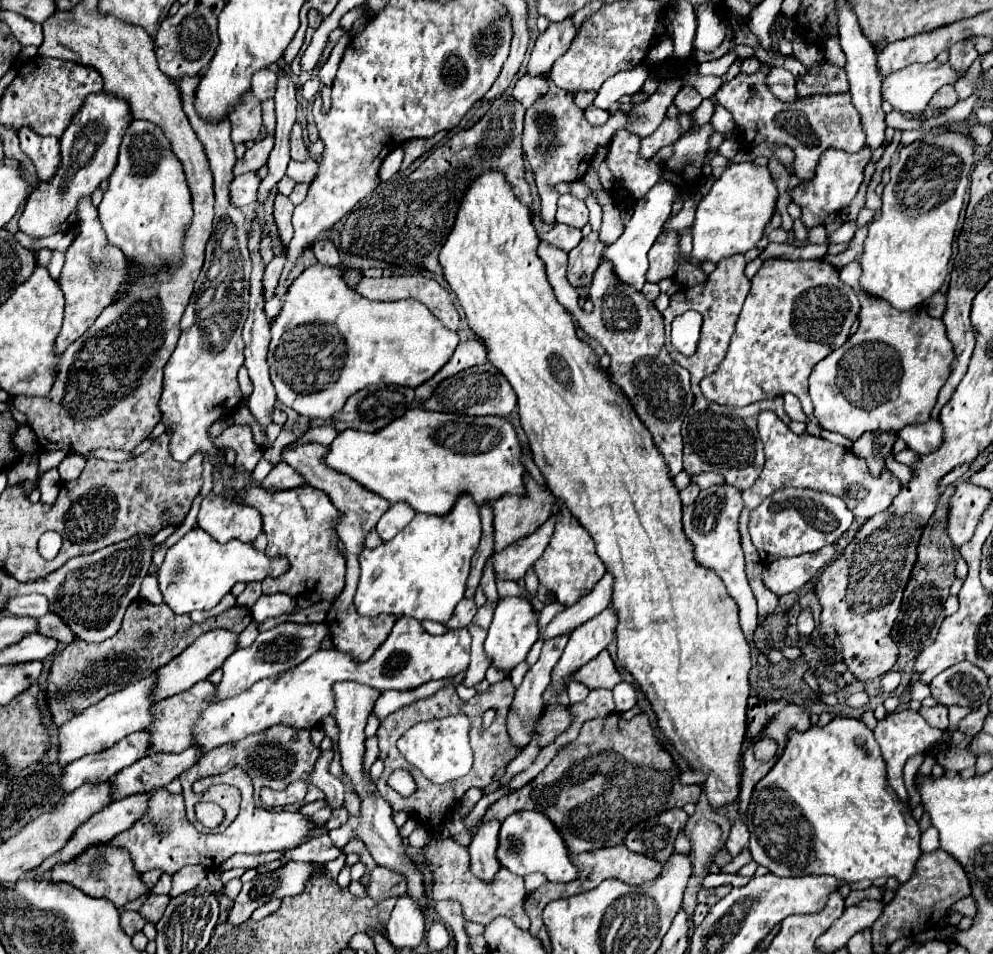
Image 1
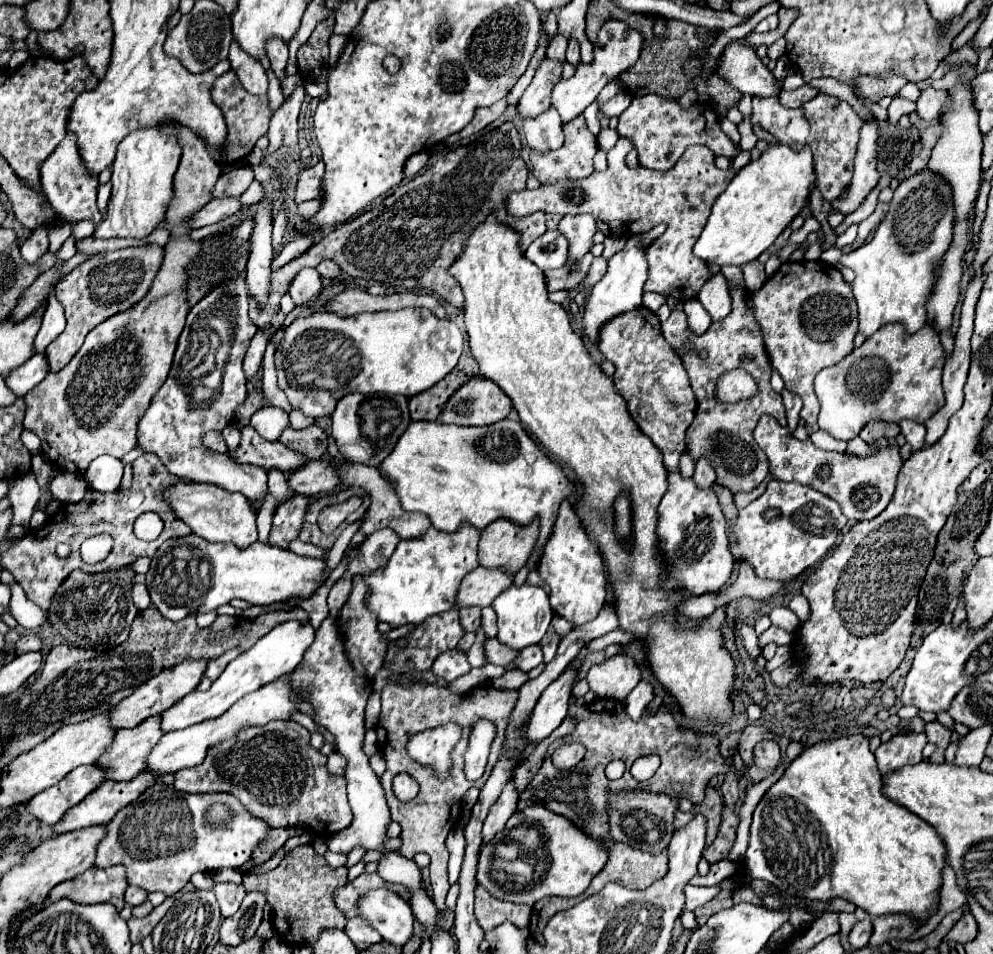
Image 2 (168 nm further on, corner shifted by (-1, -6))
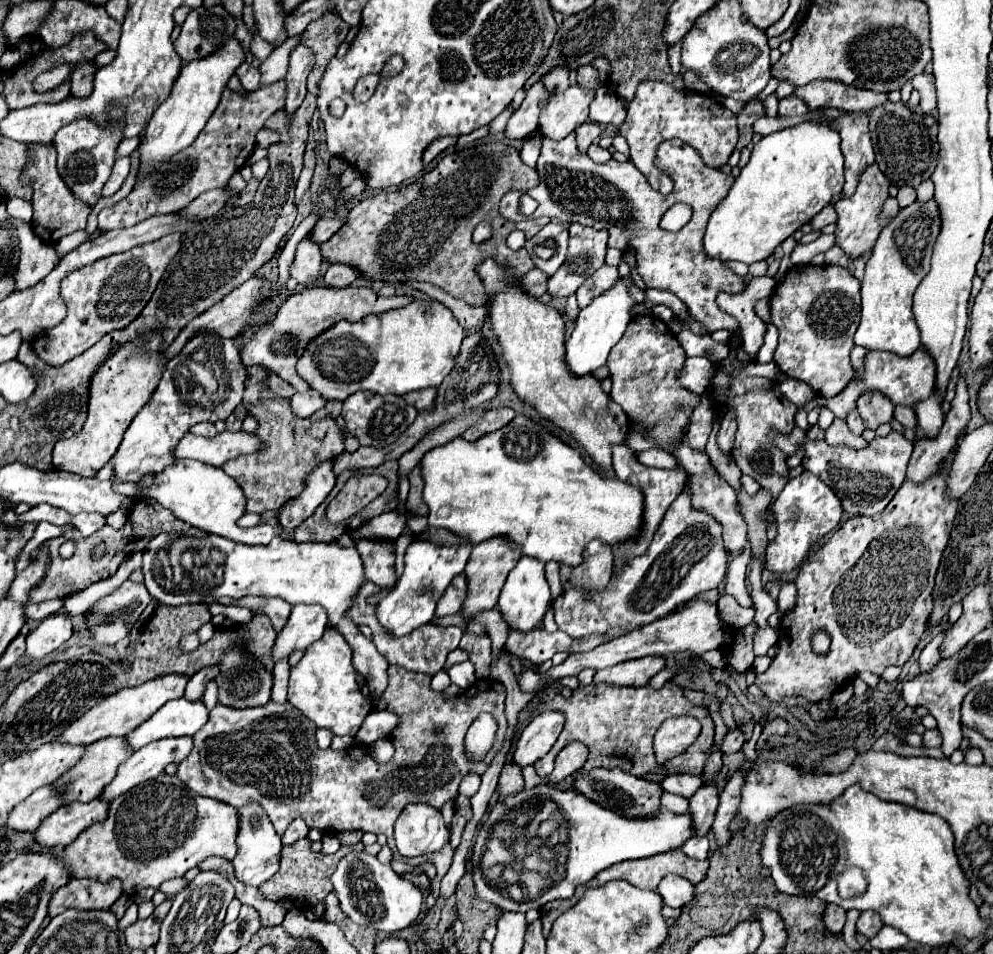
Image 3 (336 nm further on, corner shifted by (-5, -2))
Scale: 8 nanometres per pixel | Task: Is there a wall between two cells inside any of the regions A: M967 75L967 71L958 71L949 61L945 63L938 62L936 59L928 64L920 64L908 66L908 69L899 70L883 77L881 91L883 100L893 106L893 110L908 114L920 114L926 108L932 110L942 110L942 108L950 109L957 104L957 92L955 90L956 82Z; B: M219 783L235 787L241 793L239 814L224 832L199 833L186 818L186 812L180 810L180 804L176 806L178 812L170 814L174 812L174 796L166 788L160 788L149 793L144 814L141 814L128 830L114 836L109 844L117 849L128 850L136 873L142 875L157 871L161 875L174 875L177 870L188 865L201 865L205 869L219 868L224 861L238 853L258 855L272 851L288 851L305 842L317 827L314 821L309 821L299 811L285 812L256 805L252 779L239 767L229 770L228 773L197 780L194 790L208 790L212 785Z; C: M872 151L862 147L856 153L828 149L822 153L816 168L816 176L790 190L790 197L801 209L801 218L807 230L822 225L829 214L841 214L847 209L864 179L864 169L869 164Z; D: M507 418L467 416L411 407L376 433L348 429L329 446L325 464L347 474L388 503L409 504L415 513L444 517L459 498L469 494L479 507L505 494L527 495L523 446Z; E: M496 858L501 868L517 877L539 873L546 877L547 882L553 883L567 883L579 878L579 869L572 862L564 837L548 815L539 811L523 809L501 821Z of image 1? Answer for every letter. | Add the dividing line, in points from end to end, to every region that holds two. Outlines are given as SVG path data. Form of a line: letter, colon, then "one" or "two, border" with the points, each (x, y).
A: two, border (954, 85), (947, 84), (940, 87), (929, 99), (927, 107)
B: one
C: one
D: one
E: one

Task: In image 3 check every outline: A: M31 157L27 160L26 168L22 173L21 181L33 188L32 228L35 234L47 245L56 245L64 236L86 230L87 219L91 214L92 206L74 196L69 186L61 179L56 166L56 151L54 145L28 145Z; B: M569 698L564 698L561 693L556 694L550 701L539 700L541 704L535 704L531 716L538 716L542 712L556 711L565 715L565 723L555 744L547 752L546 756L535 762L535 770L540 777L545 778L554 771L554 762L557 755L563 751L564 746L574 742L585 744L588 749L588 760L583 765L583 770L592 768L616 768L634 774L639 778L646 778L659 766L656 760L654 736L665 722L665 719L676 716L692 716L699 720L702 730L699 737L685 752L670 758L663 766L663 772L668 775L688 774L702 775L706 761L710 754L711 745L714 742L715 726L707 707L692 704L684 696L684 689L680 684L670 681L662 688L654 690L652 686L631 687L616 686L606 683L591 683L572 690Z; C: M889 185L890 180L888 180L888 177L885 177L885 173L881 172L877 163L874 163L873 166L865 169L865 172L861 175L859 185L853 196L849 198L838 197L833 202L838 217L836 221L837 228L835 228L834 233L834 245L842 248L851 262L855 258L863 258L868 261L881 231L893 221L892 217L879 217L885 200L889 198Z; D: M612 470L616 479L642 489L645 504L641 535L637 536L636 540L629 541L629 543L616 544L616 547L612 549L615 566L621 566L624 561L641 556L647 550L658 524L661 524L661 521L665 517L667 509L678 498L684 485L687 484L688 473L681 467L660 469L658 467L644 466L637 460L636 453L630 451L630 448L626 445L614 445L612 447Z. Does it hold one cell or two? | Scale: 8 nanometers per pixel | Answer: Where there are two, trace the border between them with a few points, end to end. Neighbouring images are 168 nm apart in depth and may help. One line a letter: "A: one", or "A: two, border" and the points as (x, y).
A: one
B: one
C: one
D: one

